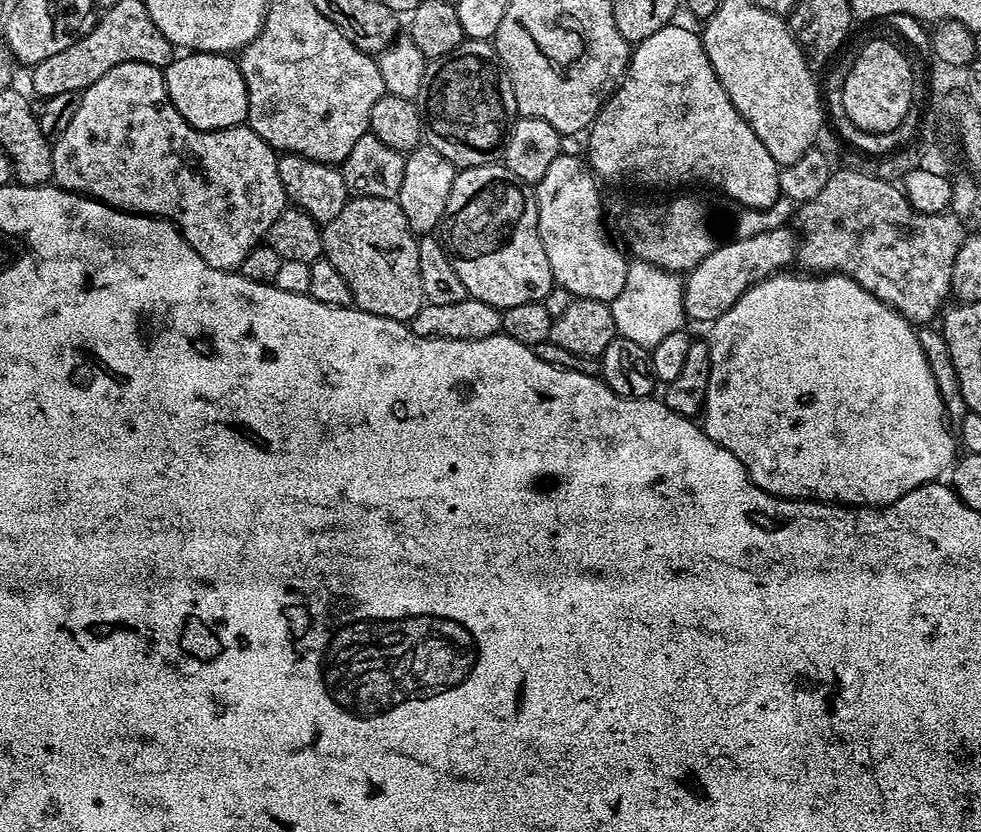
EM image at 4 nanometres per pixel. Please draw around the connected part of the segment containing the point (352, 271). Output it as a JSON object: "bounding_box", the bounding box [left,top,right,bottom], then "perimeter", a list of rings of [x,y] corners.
{"bounding_box":[322,196,426,322],"perimeter":[[[365,196],[349,199],[348,204],[342,206],[342,214],[338,214],[338,218],[334,218],[329,224],[323,225],[322,235],[324,237],[323,259],[328,260],[330,266],[334,266],[334,270],[338,270],[338,274],[342,274],[342,279],[346,281],[346,286],[350,286],[352,304],[355,307],[359,308],[361,312],[369,312],[382,318],[390,318],[391,320],[399,320],[401,322],[412,321],[414,314],[418,314],[418,310],[426,303],[424,291],[422,290],[422,274],[418,274],[418,246],[420,245],[420,240],[417,233],[413,232],[410,222],[406,218],[406,214],[399,202],[387,200],[386,198],[366,198]]]}

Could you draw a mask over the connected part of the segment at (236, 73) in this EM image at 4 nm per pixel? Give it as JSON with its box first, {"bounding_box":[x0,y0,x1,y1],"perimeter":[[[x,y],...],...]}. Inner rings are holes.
{"bounding_box":[163,52,248,132],"perimeter":[[[218,52],[180,54],[163,69],[170,102],[199,132],[217,132],[223,128],[239,128],[248,119],[248,91],[240,73],[240,65],[231,55]]]}

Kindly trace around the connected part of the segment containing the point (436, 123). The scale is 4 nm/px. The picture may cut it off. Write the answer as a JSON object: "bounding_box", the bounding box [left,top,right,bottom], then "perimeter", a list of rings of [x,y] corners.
{"bounding_box":[418,39,518,170],"perimeter":[[[465,39],[464,43],[450,50],[450,54],[431,61],[424,70],[418,107],[420,117],[424,119],[427,143],[436,148],[438,154],[442,154],[442,158],[449,160],[457,170],[497,163],[503,157],[508,135],[518,119],[508,71],[501,64],[495,47],[487,40]]]}

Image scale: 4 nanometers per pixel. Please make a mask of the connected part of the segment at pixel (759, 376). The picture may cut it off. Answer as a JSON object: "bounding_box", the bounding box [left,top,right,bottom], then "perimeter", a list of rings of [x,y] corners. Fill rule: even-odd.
{"bounding_box":[702,274,954,508],"perimeter":[[[777,274],[769,276],[768,279],[760,281],[750,290],[746,290],[746,294],[742,294],[742,298],[738,298],[738,302],[734,302],[734,306],[730,306],[730,310],[726,310],[726,314],[722,314],[722,318],[714,321],[710,328],[710,374],[708,375],[708,389],[706,390],[706,402],[704,403],[704,411],[702,413],[702,427],[704,433],[714,442],[718,442],[718,446],[722,446],[726,450],[730,450],[730,454],[734,454],[734,458],[738,458],[738,462],[742,462],[742,466],[748,471],[748,477],[759,486],[764,492],[768,492],[771,496],[782,496],[785,498],[807,498],[817,502],[826,504],[839,504],[841,506],[867,506],[870,508],[882,508],[894,502],[898,502],[898,498],[902,498],[906,494],[910,494],[910,490],[922,487],[923,484],[931,484],[939,481],[940,476],[949,471],[954,464],[954,455],[952,456],[952,444],[954,448],[954,436],[948,433],[949,425],[946,423],[944,415],[944,407],[940,401],[938,394],[938,386],[934,386],[934,378],[930,374],[930,366],[926,366],[926,358],[922,354],[922,346],[916,337],[917,329],[909,324],[899,312],[893,310],[889,304],[883,304],[878,298],[874,298],[862,286],[858,286],[848,276],[837,276],[835,274],[800,274],[804,276],[788,276],[789,274]]]}

